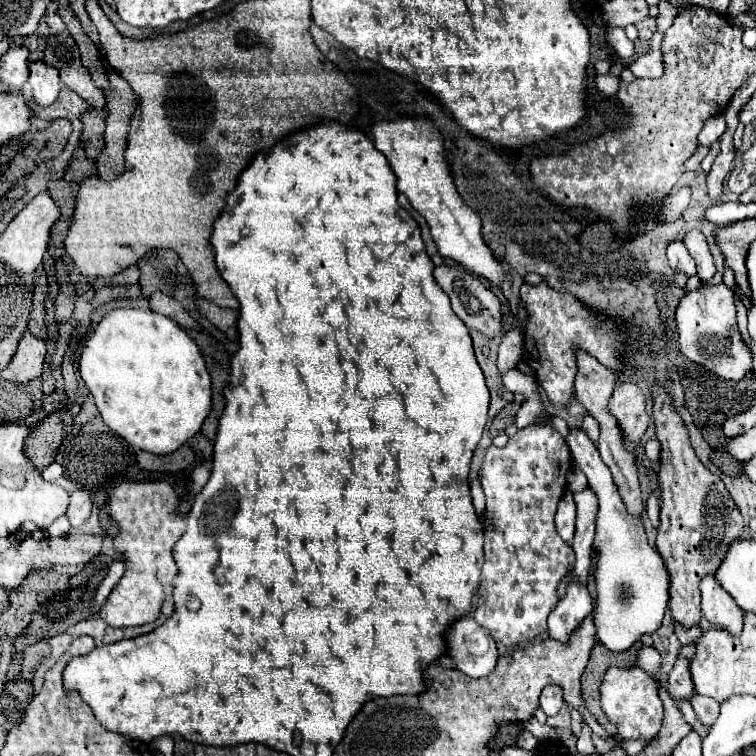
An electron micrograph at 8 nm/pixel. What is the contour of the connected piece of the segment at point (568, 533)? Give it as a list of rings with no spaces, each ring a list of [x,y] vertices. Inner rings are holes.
[[[566,490],[556,512],[556,532],[566,544],[572,544],[574,524],[576,524],[576,504],[572,500],[572,492]]]

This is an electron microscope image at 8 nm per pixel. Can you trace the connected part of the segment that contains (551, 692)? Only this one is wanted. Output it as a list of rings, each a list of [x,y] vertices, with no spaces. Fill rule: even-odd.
[[[546,686],[540,694],[540,708],[546,712],[546,716],[554,716],[562,708],[562,688],[558,686]]]

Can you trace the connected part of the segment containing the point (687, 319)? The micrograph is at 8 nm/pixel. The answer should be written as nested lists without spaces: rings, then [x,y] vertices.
[[[706,284],[698,290],[688,290],[676,308],[680,352],[694,364],[712,370],[724,380],[742,380],[752,370],[752,354],[744,348],[736,324],[734,294],[724,284]]]

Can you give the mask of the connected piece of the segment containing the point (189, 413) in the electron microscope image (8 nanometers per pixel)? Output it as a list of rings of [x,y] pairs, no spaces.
[[[136,308],[110,310],[94,328],[80,356],[80,376],[104,424],[138,450],[172,454],[192,438],[210,410],[210,374],[194,340],[170,318]]]

